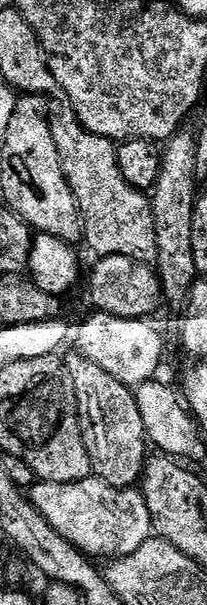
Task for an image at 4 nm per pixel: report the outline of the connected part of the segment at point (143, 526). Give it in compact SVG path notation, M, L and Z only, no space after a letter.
M88 476L86 480L60 484L38 482L28 489L27 495L33 505L55 526L69 544L90 558L102 556L105 562L135 554L143 542L151 539L153 523L147 510L147 502L136 487L113 488L107 482Z

